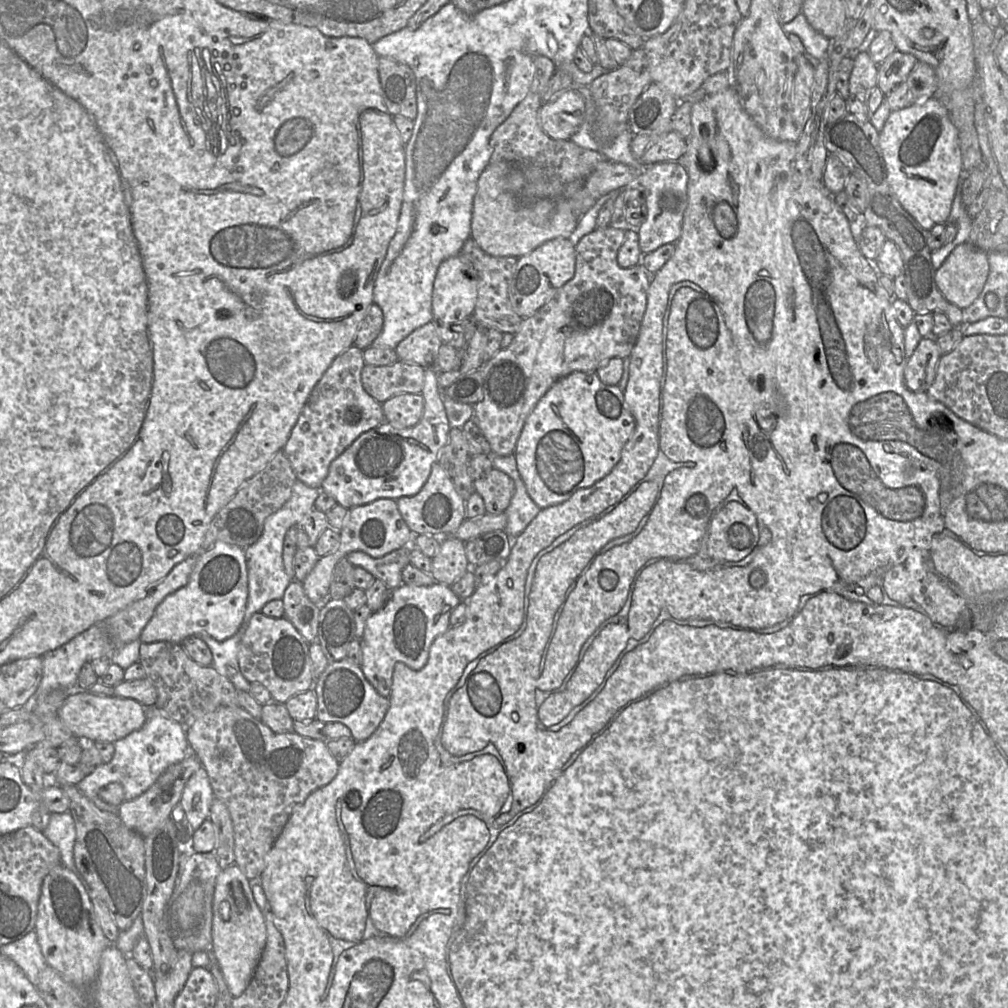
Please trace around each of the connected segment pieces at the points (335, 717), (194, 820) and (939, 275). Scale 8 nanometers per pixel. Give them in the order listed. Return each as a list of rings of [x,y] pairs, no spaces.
[[[331,661],[316,678],[312,687],[317,698],[315,720],[325,723],[341,723],[351,731],[351,738],[360,743],[371,737],[384,720],[389,707],[388,698],[381,696],[367,680],[359,665]]]
[[[200,767],[187,781],[178,805],[192,830],[195,831],[209,818],[214,799],[207,772]]]
[[[965,242],[936,269],[935,282],[949,303],[964,309],[978,298],[988,275],[988,253]]]

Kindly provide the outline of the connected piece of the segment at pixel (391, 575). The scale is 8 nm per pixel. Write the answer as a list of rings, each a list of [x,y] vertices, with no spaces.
[[[413,538],[402,548],[394,550],[383,557],[371,557],[363,552],[351,552],[345,559],[354,566],[359,566],[380,580],[389,589],[395,589],[405,584],[402,570],[409,565],[411,550],[417,550]]]

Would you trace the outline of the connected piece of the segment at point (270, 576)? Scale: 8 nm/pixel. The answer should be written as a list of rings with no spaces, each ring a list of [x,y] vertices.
[[[296,480],[290,498],[275,513],[271,514],[264,523],[261,537],[244,549],[248,572],[248,598],[245,610],[245,622],[271,600],[282,599],[285,590],[294,580],[285,571],[283,562],[284,538],[287,531],[300,521],[305,514],[314,510],[314,502],[321,494],[320,488],[311,488]]]

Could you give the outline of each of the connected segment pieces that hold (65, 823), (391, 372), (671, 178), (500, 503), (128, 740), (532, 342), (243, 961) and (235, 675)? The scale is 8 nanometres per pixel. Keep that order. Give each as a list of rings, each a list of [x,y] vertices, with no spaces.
[[[69,811],[51,813],[44,835],[59,849],[61,864],[72,871],[86,886],[87,883],[78,872],[73,856],[76,829],[73,816]]]
[[[400,360],[386,366],[365,365],[361,381],[364,390],[376,401],[383,403],[400,394],[421,393],[426,369]]]
[[[678,161],[652,165],[637,174],[636,182],[630,186],[641,188],[647,208],[646,218],[637,230],[642,254],[648,254],[664,244],[676,243],[679,240],[688,202],[687,185],[688,173]]]
[[[493,468],[473,482],[475,493],[479,494],[486,513],[505,513],[515,491],[514,481],[504,472]]]
[[[148,707],[146,716],[146,722],[140,729],[113,742],[115,752],[110,766],[121,763],[124,759],[124,766],[118,773],[118,783],[123,787],[124,801],[131,801],[141,795],[167,768],[192,754],[186,737],[187,726],[169,718],[156,707]]]
[[[612,226],[607,228],[596,228],[591,233],[582,237],[575,245],[575,274],[573,278],[560,287],[553,297],[538,309],[532,316],[523,318],[519,330],[514,334],[511,344],[500,350],[492,358],[488,359],[485,364],[479,369],[483,372],[483,390],[484,397],[479,403],[472,405],[474,407],[474,422],[478,425],[483,435],[489,442],[493,455],[507,456],[513,455],[517,441],[522,432],[524,423],[527,417],[535,408],[539,400],[547,393],[547,391],[561,378],[573,372],[596,372],[598,368],[603,366],[612,358],[627,358],[635,344],[637,343],[643,317],[647,306],[647,292],[652,281],[653,273],[648,271],[644,266],[637,265],[634,267],[624,268],[617,262],[617,254],[625,240],[626,232],[618,230]]]
[[[230,865],[216,877],[213,895],[204,918],[211,922],[211,953],[226,983],[226,995],[241,995],[259,963],[267,940],[264,913],[253,897],[250,879],[236,865]]]
[[[242,629],[225,640],[216,640],[207,634],[197,634],[195,637],[203,640],[212,653],[211,666],[222,676],[225,676],[238,691],[248,692],[251,682],[241,673],[238,664],[238,645],[242,637]]]

